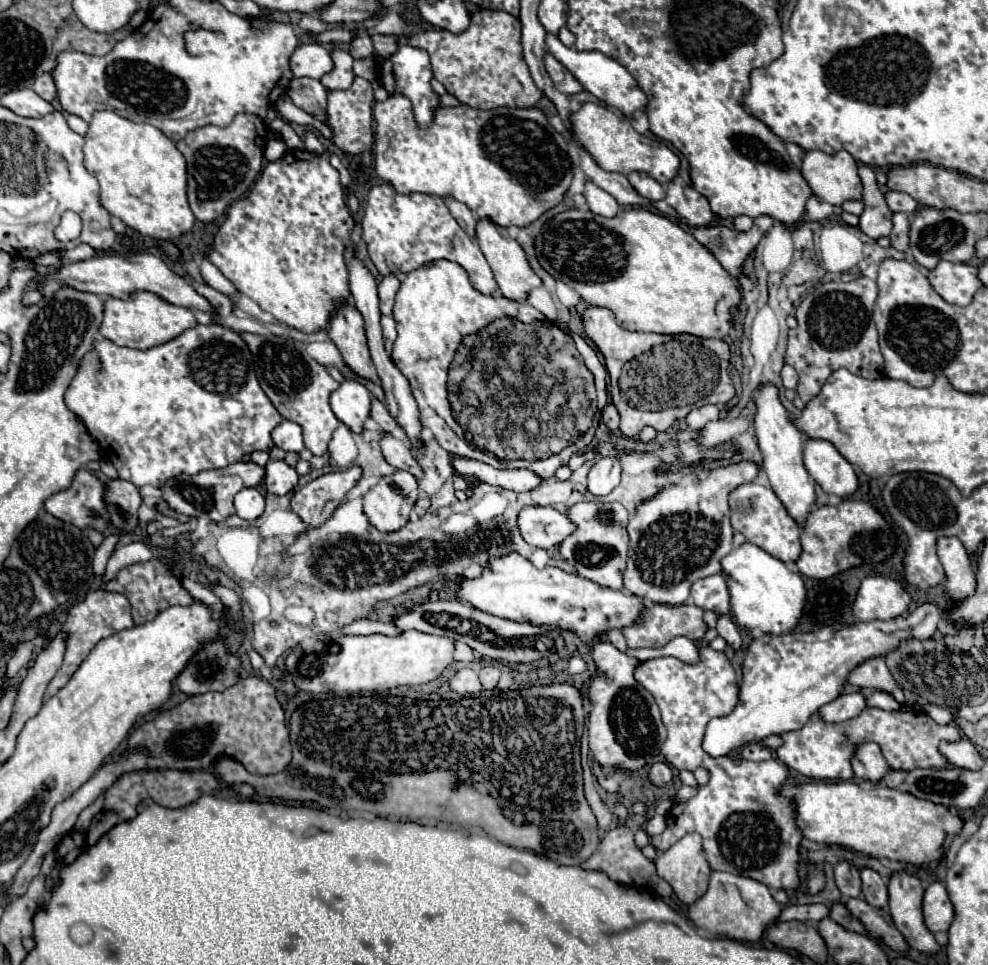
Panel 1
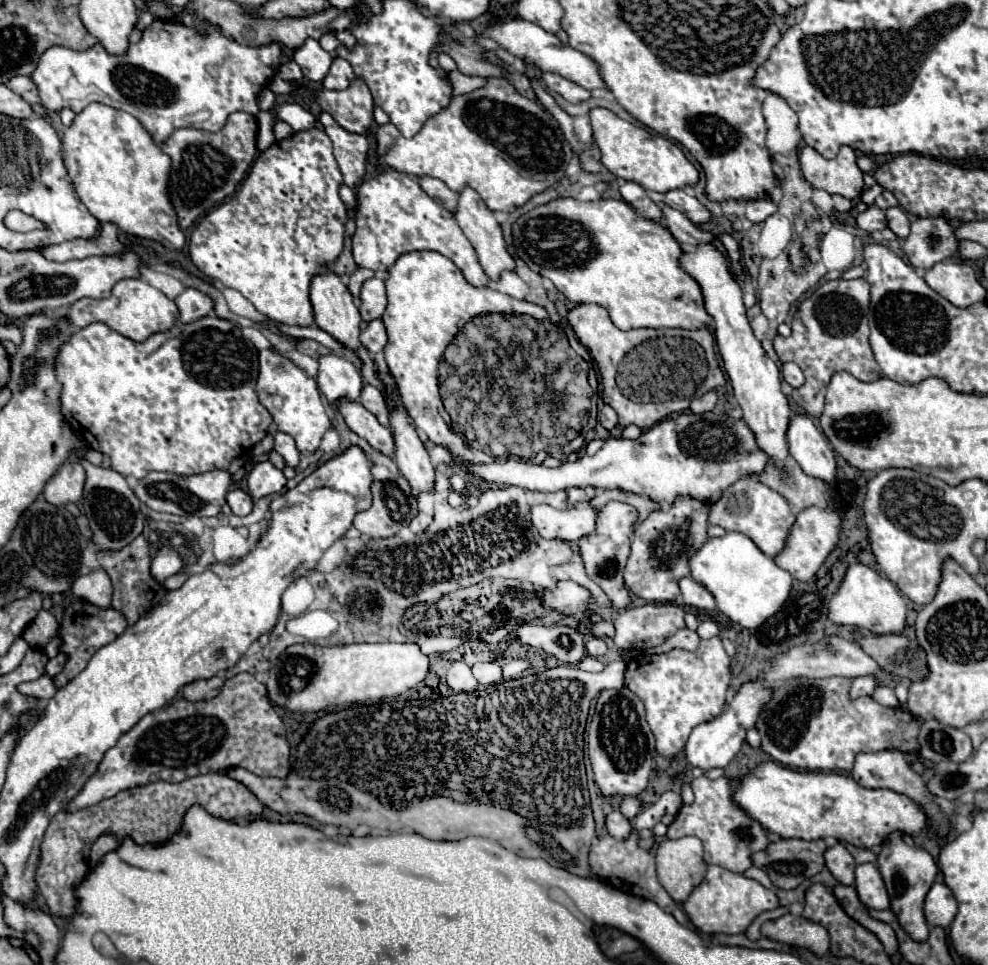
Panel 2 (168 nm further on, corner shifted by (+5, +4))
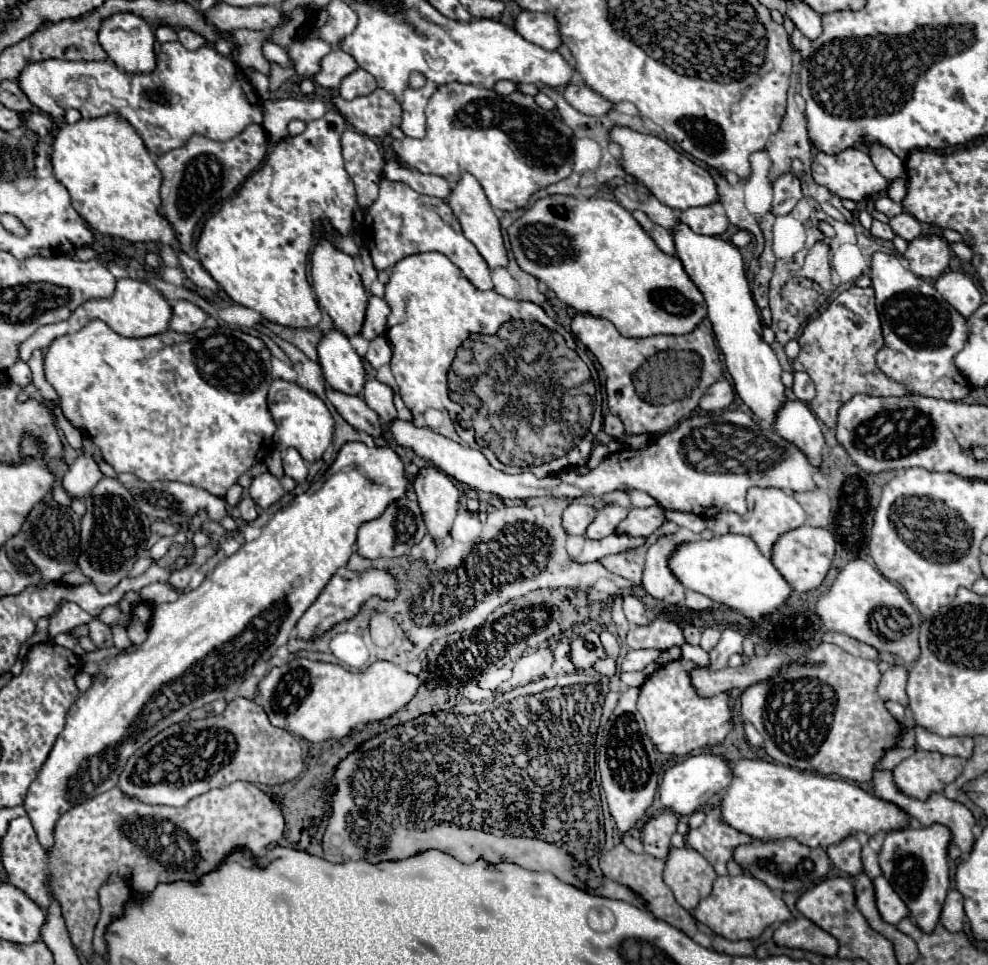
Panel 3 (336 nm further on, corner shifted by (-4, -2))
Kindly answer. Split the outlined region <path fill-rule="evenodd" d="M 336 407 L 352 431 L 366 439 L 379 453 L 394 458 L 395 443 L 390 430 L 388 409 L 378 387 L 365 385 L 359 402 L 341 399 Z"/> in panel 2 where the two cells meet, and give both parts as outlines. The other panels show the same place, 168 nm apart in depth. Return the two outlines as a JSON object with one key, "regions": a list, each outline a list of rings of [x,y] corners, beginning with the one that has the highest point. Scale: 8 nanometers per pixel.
{"regions":[[[[371,384],[365,385],[361,390],[358,403],[361,403],[367,411],[373,413],[381,425],[390,428],[388,409],[383,394],[378,387]]],[[[341,399],[336,407],[348,427],[379,453],[394,458],[395,443],[390,428],[384,427],[377,421],[373,413],[367,411],[361,403]]]]}

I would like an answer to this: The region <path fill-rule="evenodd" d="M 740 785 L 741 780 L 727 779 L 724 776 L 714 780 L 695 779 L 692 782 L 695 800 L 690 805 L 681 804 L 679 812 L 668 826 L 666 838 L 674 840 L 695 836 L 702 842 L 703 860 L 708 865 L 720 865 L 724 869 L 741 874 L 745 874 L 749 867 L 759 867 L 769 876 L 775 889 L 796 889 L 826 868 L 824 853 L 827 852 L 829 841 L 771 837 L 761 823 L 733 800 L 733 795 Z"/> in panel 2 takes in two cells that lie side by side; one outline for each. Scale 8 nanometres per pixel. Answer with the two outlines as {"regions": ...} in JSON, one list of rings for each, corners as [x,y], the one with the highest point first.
{"regions":[[[[724,776],[714,780],[695,779],[692,782],[695,800],[690,805],[681,804],[679,812],[668,826],[666,838],[674,840],[695,836],[702,842],[705,863],[720,865],[729,871],[745,874],[745,871],[753,866],[753,854],[765,851],[772,842],[772,837],[761,823],[733,800],[733,795],[740,785],[741,780],[727,779]]],[[[772,837],[772,842],[765,851],[754,853],[753,866],[759,867],[769,876],[775,889],[796,889],[807,879],[817,875],[826,868],[824,853],[827,852],[829,841],[817,839],[816,841],[804,841],[803,839],[782,839]]]]}

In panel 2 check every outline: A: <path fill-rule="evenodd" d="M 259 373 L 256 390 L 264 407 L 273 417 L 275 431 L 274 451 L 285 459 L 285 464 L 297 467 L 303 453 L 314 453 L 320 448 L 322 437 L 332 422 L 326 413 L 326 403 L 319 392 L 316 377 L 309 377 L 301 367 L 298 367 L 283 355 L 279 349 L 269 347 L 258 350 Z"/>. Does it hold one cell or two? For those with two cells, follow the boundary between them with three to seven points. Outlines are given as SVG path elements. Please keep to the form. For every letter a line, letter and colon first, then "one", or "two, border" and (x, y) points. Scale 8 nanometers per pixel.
A: two, border (275, 430), (278, 429), (287, 433), (294, 440), (296, 448), (302, 453)

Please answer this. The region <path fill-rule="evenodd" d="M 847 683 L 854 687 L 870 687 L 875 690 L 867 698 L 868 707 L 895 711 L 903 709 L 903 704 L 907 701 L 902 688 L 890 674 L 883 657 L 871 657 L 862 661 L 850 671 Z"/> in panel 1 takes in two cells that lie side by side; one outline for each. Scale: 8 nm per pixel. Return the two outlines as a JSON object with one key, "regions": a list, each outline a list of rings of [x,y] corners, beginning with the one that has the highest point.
{"regions":[[[[871,657],[854,667],[847,676],[847,683],[858,688],[870,687],[874,690],[891,693],[898,701],[904,704],[907,701],[902,688],[894,681],[883,657]]],[[[875,690],[872,695],[867,698],[867,706],[876,707],[886,711],[903,709],[903,704],[898,704],[898,701],[896,701],[891,693],[879,690]]]]}

